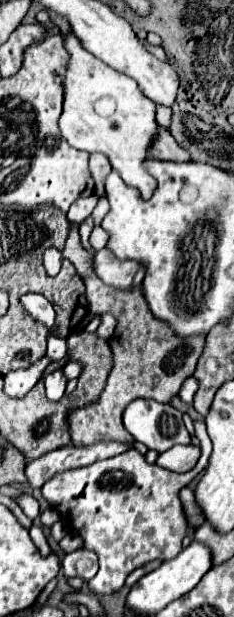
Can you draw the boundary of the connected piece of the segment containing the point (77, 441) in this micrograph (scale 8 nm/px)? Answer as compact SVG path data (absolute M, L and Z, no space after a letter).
M71 223L73 229L67 239L67 249L63 257L67 257L87 287L87 301L89 311L93 313L113 313L117 317L117 327L113 337L109 339L109 347L113 351L113 369L109 373L107 387L103 389L97 403L71 411L69 425L71 425L71 443L77 447L91 445L95 441L121 441L133 443L133 437L125 433L121 423L123 409L137 397L153 397L159 403L171 403L171 399L179 393L183 381L195 373L197 359L205 347L207 335L193 335L193 337L179 337L173 335L167 323L155 319L145 303L145 295L141 295L141 285L133 287L133 291L113 291L113 287L105 287L101 279L97 279L93 271L93 253L81 249L79 239L79 225Z

